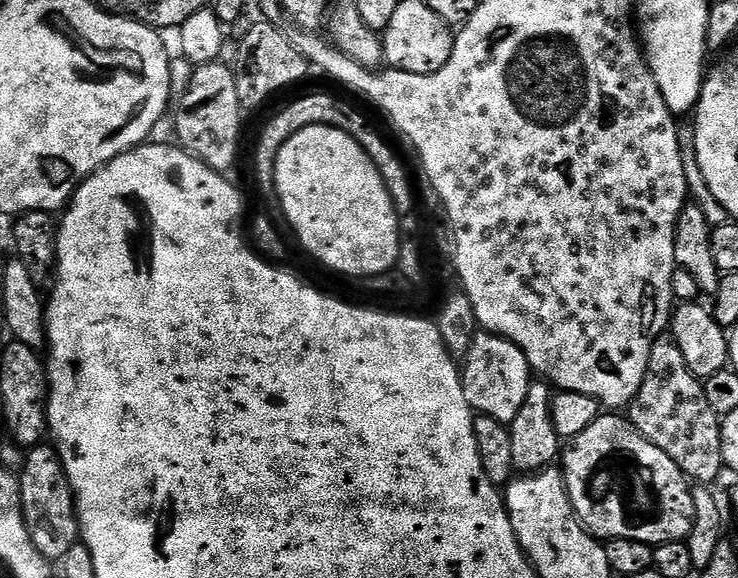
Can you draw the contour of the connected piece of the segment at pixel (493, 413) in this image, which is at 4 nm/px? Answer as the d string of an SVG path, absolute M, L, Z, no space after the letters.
M477 331L470 342L467 356L462 360L462 379L464 382L464 393L466 402L470 402L473 413L489 416L503 424L512 424L518 415L518 409L526 398L526 390L531 386L534 379L532 367L526 362L526 354L501 336L495 336L493 332Z

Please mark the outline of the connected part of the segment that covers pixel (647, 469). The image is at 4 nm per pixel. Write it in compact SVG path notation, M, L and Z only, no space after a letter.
M601 414L582 430L582 434L571 437L562 452L562 471L576 516L597 540L630 538L653 546L662 542L687 541L694 526L693 485L684 472L674 466L672 459L662 454L662 450L658 450L658 446L647 440L623 415Z

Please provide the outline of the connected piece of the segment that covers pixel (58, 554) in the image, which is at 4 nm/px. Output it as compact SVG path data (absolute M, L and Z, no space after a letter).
M41 446L31 449L25 455L24 466L18 473L20 477L20 501L22 514L26 522L26 530L30 534L30 542L50 562L60 562L67 551L80 540L80 522L76 518L76 499L72 493L70 482L66 478L66 470L60 461L60 453L52 446Z

